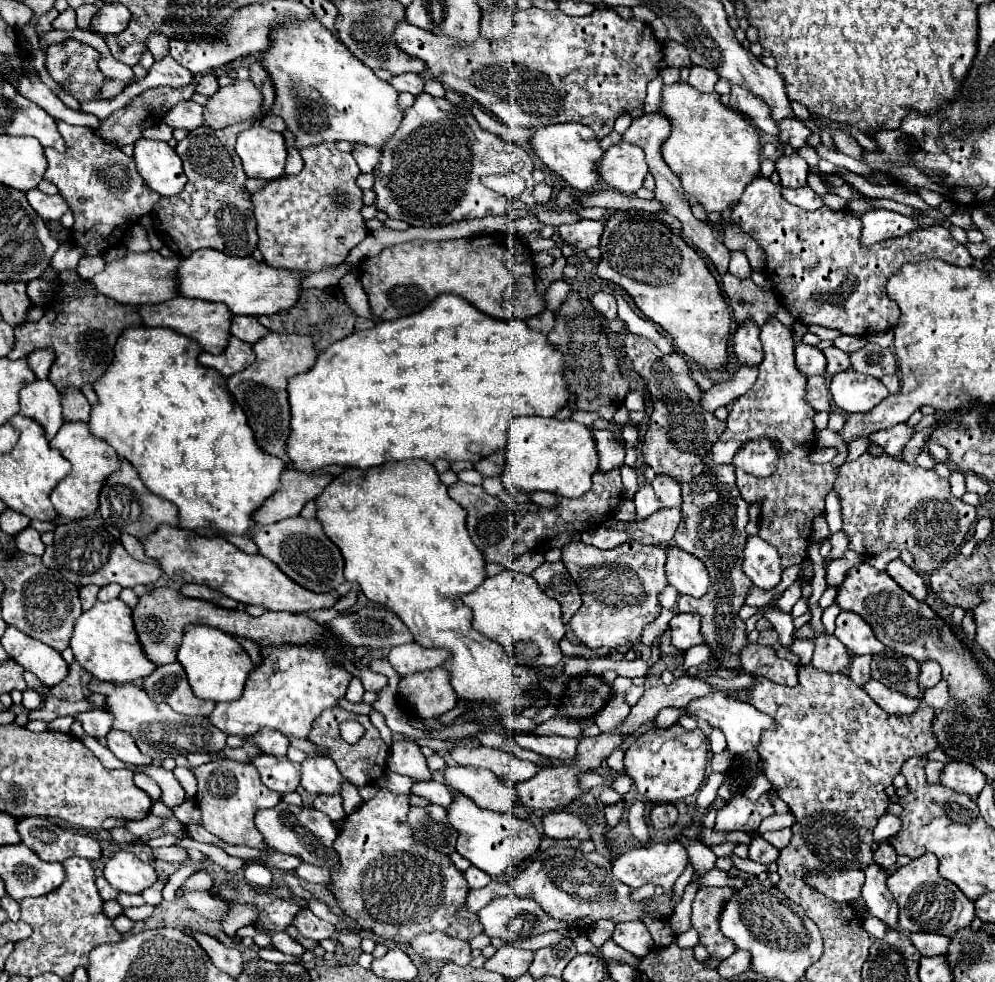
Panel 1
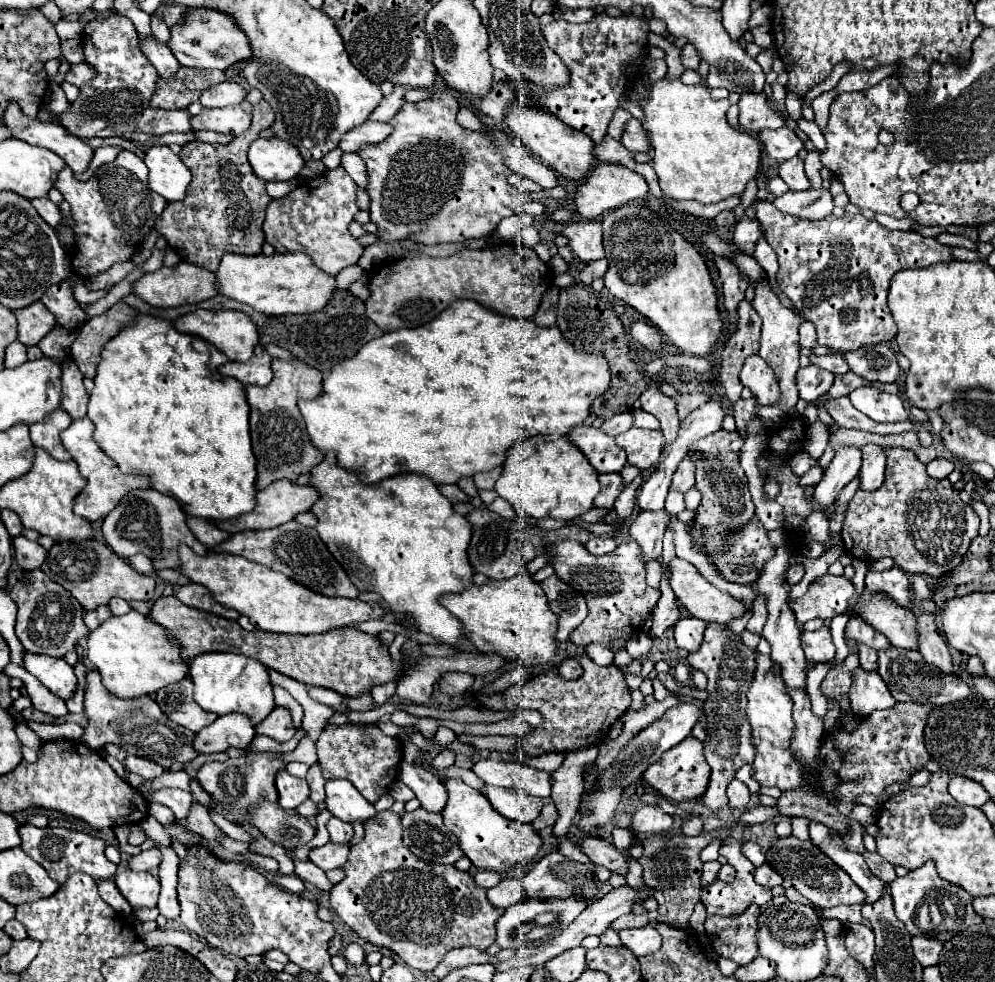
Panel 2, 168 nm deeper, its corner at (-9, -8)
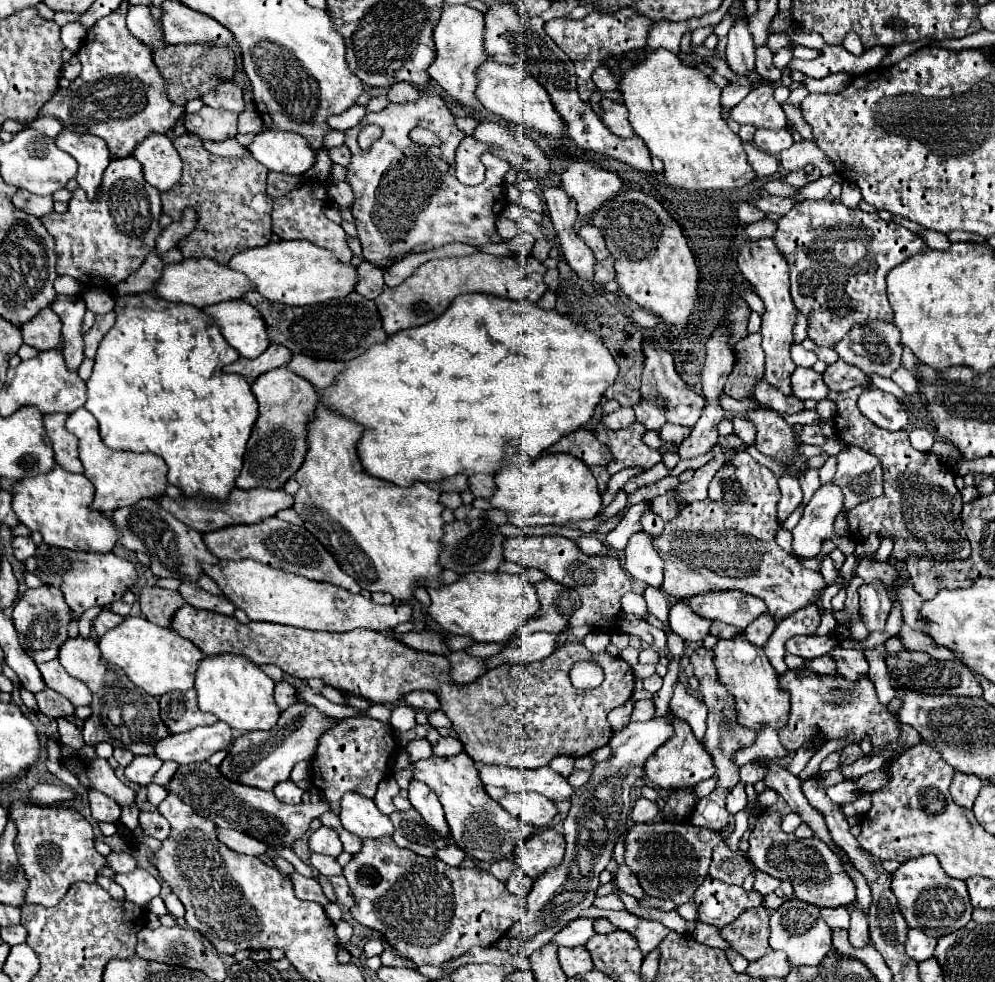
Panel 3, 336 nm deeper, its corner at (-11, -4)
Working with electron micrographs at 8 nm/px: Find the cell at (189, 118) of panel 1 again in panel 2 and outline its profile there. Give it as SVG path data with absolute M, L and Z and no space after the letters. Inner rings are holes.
M111 15L103 21L91 21L85 25L81 37L85 49L85 61L95 67L97 77L93 83L81 87L77 101L69 111L61 113L61 125L69 133L79 137L115 137L123 131L143 131L153 135L163 133L189 133L191 113L151 109L149 99L157 87L157 71L139 49L139 37L125 15Z

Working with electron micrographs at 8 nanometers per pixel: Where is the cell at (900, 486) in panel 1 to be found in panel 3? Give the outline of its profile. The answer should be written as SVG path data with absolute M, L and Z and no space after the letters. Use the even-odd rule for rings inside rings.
M871 385L853 387L843 393L831 393L827 399L835 401L835 433L845 445L861 447L863 451L875 455L883 467L883 485L885 493L877 499L859 503L847 511L847 521L851 527L849 539L861 543L869 533L881 533L883 537L895 539L893 557L905 559L911 553L935 559L935 561L953 561L969 559L969 539L963 531L961 515L961 493L955 485L957 473L941 463L933 453L921 453L911 447L907 431L883 431L869 423L857 407L857 397L869 391Z

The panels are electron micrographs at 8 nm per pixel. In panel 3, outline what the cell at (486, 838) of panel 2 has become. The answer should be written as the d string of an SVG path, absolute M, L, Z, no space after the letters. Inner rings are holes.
M465 753L453 757L431 755L429 759L421 759L411 765L413 765L413 779L425 783L441 801L447 823L451 827L451 837L455 845L459 845L467 855L491 863L501 859L511 859L515 853L515 843L535 833L535 827L509 815L497 801L493 801L485 793L485 787L477 773L479 769L475 767L469 755Z

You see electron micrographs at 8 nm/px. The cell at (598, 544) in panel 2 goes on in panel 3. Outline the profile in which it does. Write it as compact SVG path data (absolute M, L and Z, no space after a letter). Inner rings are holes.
M583 535L583 537L577 539L575 543L577 543L577 547L579 547L583 553L587 553L587 555L601 555L601 553L603 553L603 541L597 539L597 537L593 537L593 535Z

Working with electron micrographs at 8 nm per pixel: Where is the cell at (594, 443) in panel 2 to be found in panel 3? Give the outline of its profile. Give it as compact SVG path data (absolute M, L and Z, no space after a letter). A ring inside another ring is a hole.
M579 429L579 431L573 431L571 435L565 435L559 443L551 445L545 453L569 453L581 459L589 467L605 465L611 459L611 451L607 451L607 447L603 447L595 439L595 435L587 429Z

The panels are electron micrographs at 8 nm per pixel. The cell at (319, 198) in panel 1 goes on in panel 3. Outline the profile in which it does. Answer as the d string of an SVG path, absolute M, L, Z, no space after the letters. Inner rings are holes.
M311 181L311 183L303 183L301 187L293 189L291 193L287 193L285 197L279 197L273 201L273 211L271 211L271 219L273 219L273 233L277 233L281 239L291 241L291 239L305 239L311 241L323 249L329 249L335 253L335 257L341 263L349 263L353 253L345 241L345 231L341 229L341 225L329 221L323 215L323 207L327 203L327 193L323 189L323 183L319 181Z

